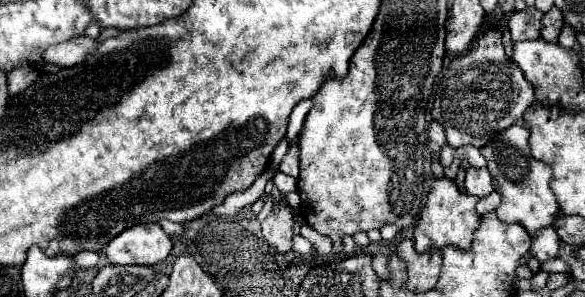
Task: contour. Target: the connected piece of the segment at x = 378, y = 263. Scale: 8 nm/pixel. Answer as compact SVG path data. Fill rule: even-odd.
M383 254L373 256L373 270L377 272L377 276L381 276L381 278L387 280L387 276L389 276L389 270L387 270L387 256L383 256Z

